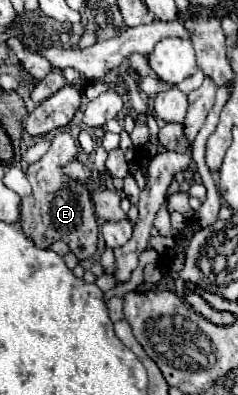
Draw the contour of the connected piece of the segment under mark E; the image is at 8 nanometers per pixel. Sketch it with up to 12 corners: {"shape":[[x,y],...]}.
{"shape":[[52,139],[26,177],[24,233],[42,249],[66,241],[96,253],[98,223],[88,187],[62,173],[78,141]]}

